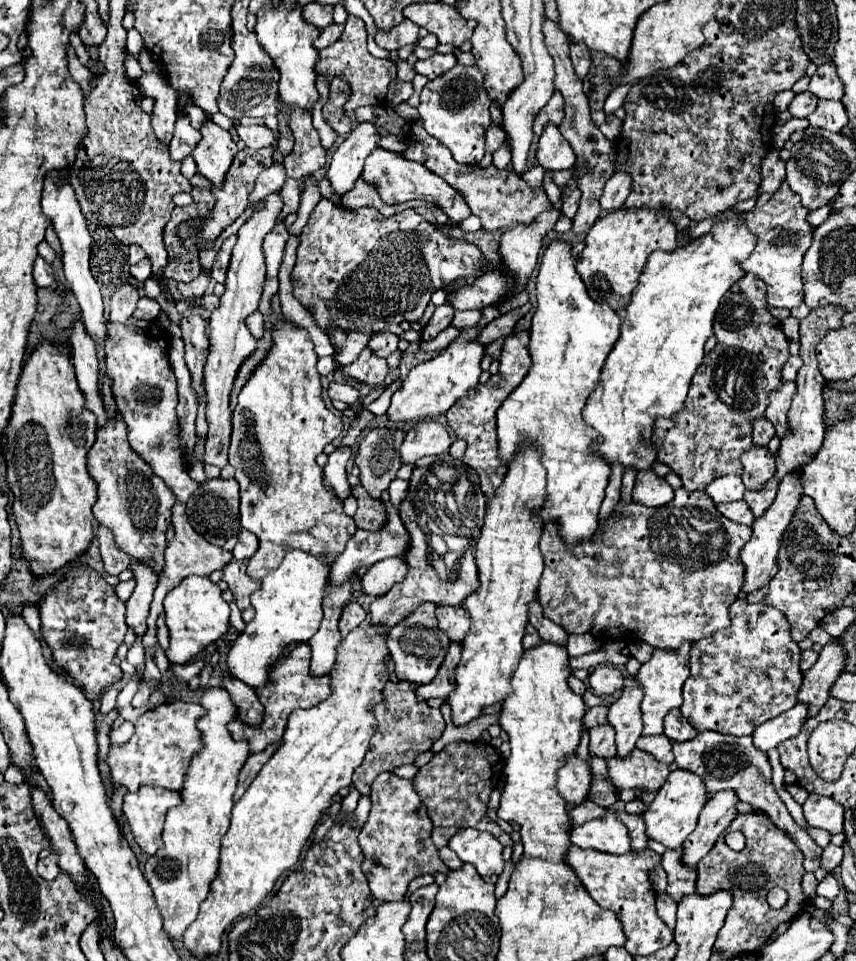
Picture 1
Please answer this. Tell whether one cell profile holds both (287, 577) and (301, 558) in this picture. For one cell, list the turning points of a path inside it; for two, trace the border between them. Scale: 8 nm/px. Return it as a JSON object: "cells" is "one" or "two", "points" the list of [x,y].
{"cells":"one","points":[[288,578]]}

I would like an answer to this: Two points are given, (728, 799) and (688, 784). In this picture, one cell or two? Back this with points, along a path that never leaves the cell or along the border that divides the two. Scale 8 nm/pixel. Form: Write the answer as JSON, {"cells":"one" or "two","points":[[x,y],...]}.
{"cells":"two","points":[[683,847],[686,838],[696,829],[698,818],[700,817],[700,812],[704,809],[707,799]]}

